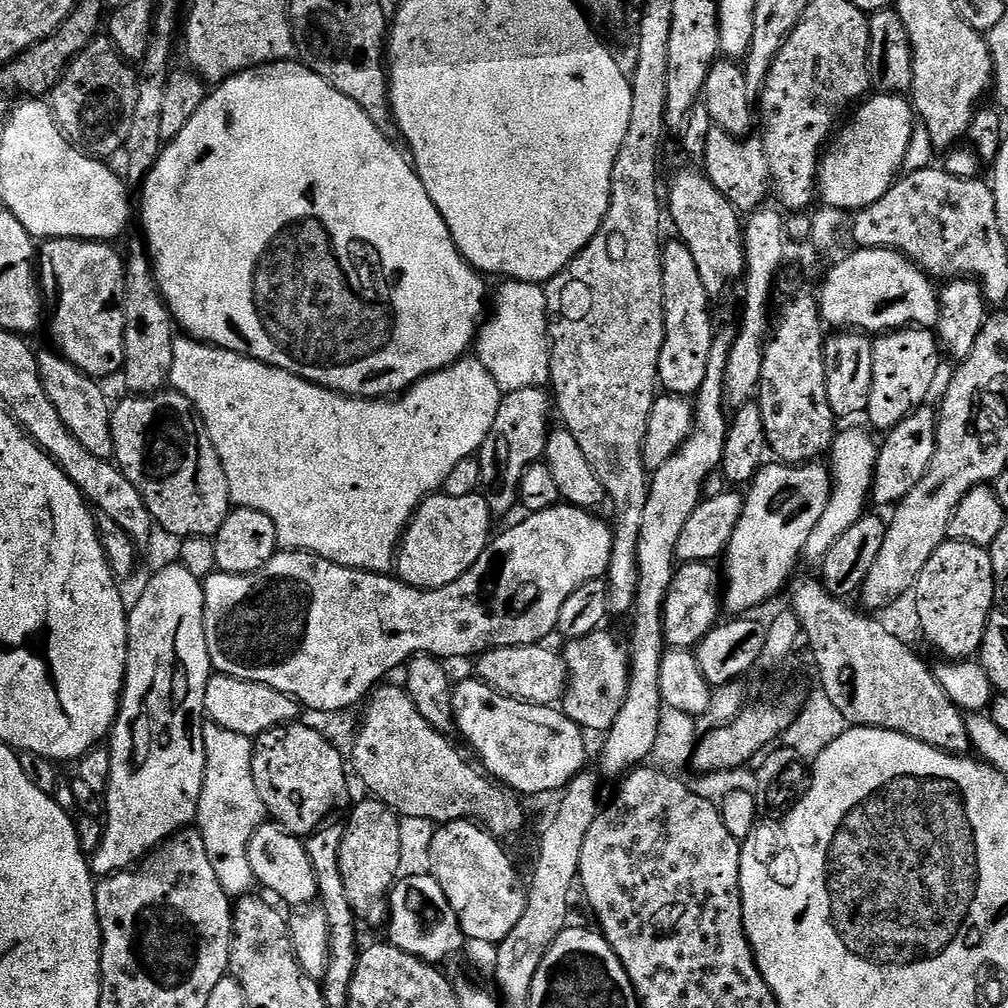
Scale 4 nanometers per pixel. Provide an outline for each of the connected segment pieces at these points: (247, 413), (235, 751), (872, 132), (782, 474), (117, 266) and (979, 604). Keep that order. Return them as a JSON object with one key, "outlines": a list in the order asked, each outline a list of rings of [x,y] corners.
{"outlines":[[[[178,338],[174,342],[174,366],[170,370],[170,384],[175,391],[190,398],[190,402],[195,406],[196,414],[200,417],[203,428],[208,431],[210,442],[222,462],[222,470],[226,470],[226,482],[233,505],[266,514],[266,518],[274,522],[276,542],[281,549],[312,552],[338,566],[381,574],[393,571],[400,541],[404,538],[408,523],[412,521],[412,515],[420,509],[420,503],[443,489],[446,478],[450,478],[450,470],[454,470],[458,462],[462,462],[468,456],[476,456],[483,449],[494,426],[494,418],[498,414],[498,406],[502,399],[499,386],[494,382],[494,378],[490,378],[490,370],[486,370],[486,366],[482,366],[478,358],[459,360],[450,367],[427,376],[419,383],[413,384],[399,398],[360,400],[356,396],[343,396],[340,392],[331,392],[328,388],[311,384],[309,380],[281,368],[263,364],[248,356],[240,356],[237,352],[228,352],[225,348],[201,344],[199,340],[191,338]]],[[[211,722],[204,725],[206,774],[194,824],[202,842],[206,842],[210,866],[214,866],[214,874],[218,882],[222,882],[222,890],[231,898],[247,897],[251,893],[248,891],[257,887],[248,857],[248,843],[256,829],[265,823],[266,813],[258,786],[254,786],[253,747],[251,736],[234,734],[234,730],[226,730]]],[[[893,93],[874,96],[860,106],[852,125],[837,138],[836,152],[827,153],[820,162],[819,199],[847,214],[868,208],[892,188],[903,169],[916,123],[913,105],[905,97]]],[[[823,463],[798,464],[795,466],[765,466],[751,484],[747,485],[744,496],[744,509],[738,518],[738,526],[728,543],[726,559],[723,561],[723,575],[726,583],[722,588],[722,604],[732,614],[748,614],[751,608],[772,600],[780,591],[789,587],[793,579],[792,571],[796,563],[804,556],[806,542],[810,542],[810,534],[814,534],[814,526],[818,526],[818,518],[826,510],[832,493],[832,474]]],[[[65,236],[48,238],[39,245],[38,248],[38,279],[43,295],[50,301],[50,324],[52,320],[52,340],[55,351],[61,356],[65,356],[78,370],[82,370],[86,375],[93,378],[105,378],[121,371],[124,366],[124,339],[126,338],[126,278],[124,277],[124,256],[116,253],[111,243],[99,240],[71,240]]],[[[945,540],[938,550],[934,550],[930,562],[922,566],[915,596],[920,628],[925,638],[944,655],[941,657],[952,662],[975,657],[997,603],[991,551],[970,542]]]]}

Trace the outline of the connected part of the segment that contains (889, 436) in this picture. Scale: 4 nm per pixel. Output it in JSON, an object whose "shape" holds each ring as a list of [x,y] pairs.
{"shape":[[[925,406],[914,409],[906,419],[898,422],[883,437],[876,453],[876,469],[872,479],[872,494],[870,497],[873,505],[880,508],[891,509],[926,478],[926,470],[934,458],[936,449],[936,421],[938,412],[935,407]]]}

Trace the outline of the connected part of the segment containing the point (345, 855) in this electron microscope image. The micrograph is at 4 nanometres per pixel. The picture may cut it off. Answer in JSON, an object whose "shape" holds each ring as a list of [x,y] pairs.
{"shape":[[[367,798],[360,800],[352,808],[344,824],[342,854],[338,862],[342,866],[342,883],[346,885],[346,898],[354,910],[357,921],[383,925],[388,918],[388,898],[399,876],[401,861],[401,817],[381,800]]]}

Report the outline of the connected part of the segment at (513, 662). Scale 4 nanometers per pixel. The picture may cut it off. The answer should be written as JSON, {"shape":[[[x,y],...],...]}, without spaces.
{"shape":[[[539,643],[510,646],[509,648],[489,648],[488,651],[480,653],[475,661],[475,664],[477,663],[475,675],[483,684],[489,684],[494,691],[515,700],[538,706],[559,705],[563,701],[564,693],[568,687],[568,665],[564,663],[564,657],[559,651],[555,652],[552,648],[544,647],[548,646]]]}

